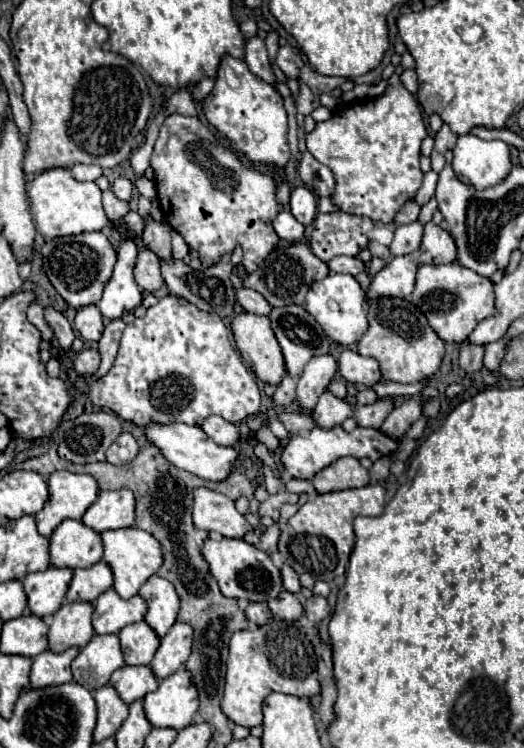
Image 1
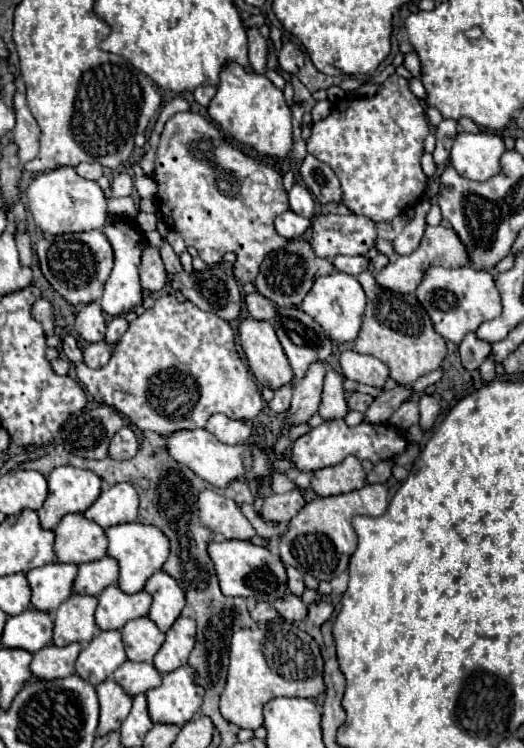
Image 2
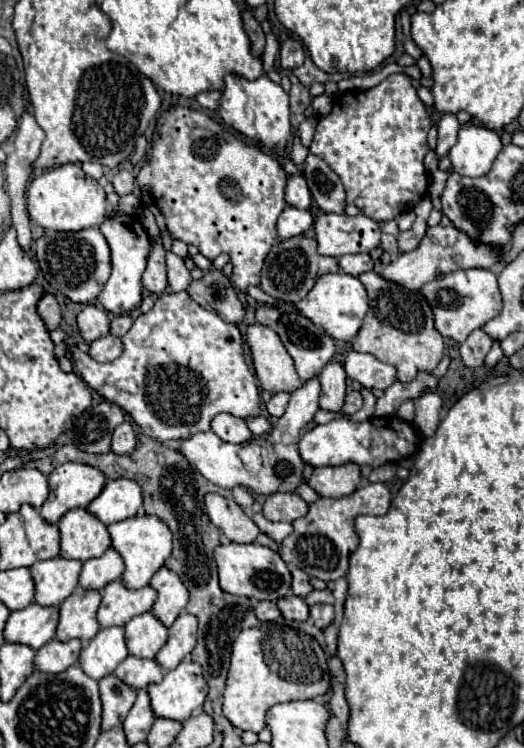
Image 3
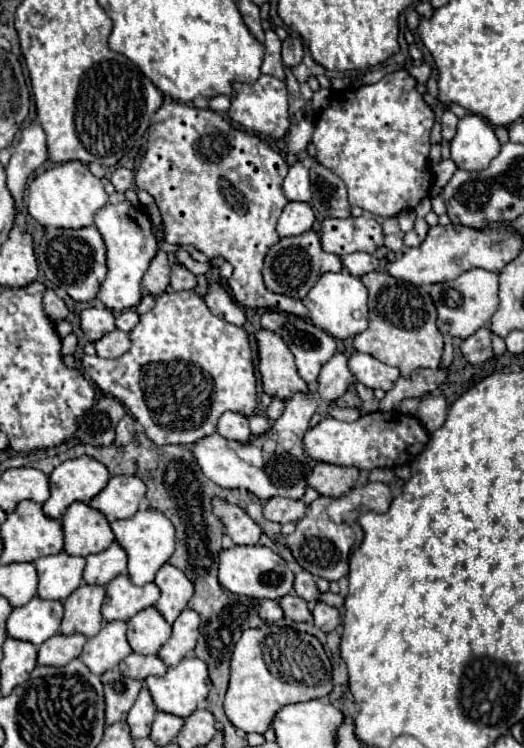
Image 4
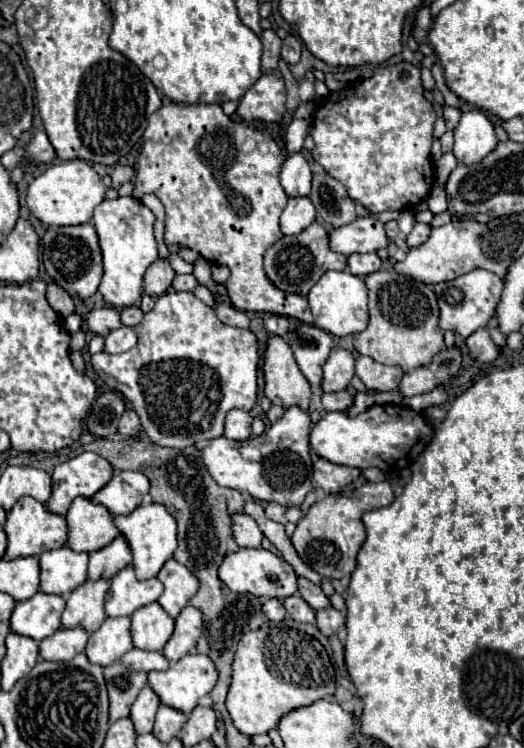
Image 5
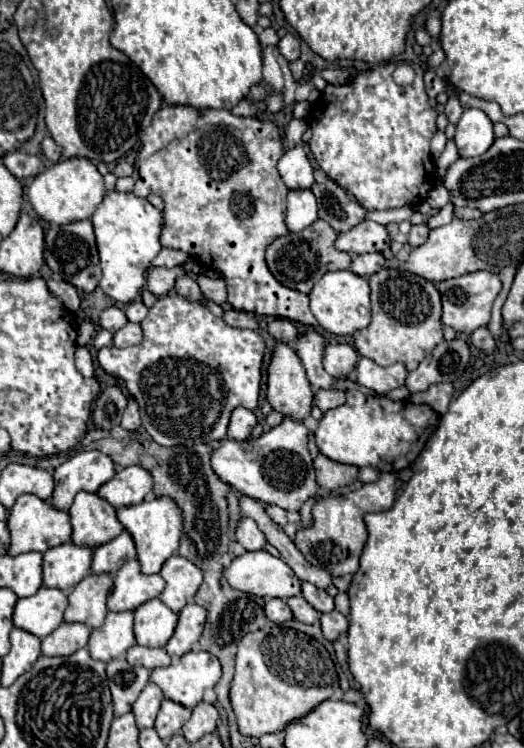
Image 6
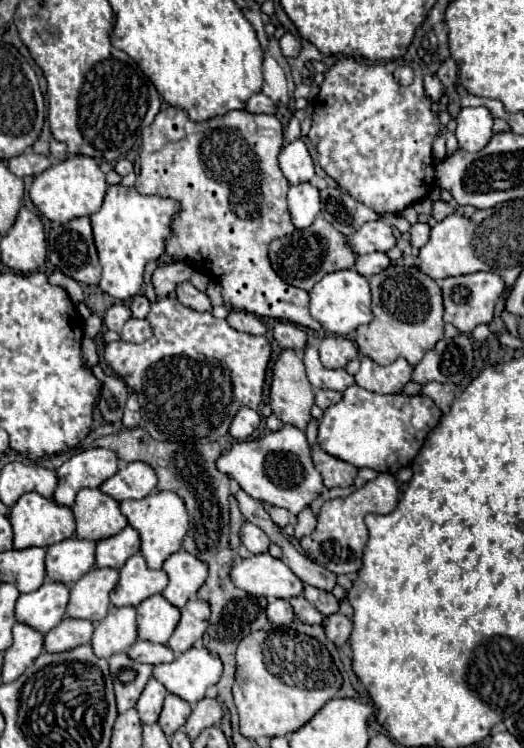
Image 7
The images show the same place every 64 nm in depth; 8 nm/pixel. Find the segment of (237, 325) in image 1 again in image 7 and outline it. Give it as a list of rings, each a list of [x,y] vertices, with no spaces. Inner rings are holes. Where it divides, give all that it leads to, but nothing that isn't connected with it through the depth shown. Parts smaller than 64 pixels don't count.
[[[284,348],[272,366],[270,406],[282,422],[290,422],[304,430],[314,404],[314,392],[308,384],[304,362],[294,350]]]

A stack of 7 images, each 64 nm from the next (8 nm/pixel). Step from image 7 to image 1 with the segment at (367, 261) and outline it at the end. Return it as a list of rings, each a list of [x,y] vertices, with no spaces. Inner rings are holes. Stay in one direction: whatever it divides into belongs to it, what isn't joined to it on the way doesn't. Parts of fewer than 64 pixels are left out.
[[[336,256],[328,262],[328,268],[330,272],[344,272],[344,274],[360,274],[366,270],[364,262],[360,262],[358,258],[352,258],[352,256]]]

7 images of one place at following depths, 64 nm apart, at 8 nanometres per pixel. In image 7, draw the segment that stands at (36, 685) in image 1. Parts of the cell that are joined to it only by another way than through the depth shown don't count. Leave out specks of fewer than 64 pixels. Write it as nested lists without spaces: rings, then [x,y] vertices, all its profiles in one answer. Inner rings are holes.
[[[66,616],[56,628],[52,628],[44,636],[44,650],[54,652],[66,652],[82,644],[90,644],[92,638],[92,624],[88,620],[74,620]]]

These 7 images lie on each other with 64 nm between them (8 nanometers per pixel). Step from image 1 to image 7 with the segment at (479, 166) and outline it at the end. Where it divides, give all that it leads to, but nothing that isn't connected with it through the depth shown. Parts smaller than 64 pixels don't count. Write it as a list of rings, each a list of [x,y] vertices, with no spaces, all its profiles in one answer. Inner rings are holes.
[[[462,108],[458,122],[458,146],[480,152],[492,138],[492,116],[486,108]]]

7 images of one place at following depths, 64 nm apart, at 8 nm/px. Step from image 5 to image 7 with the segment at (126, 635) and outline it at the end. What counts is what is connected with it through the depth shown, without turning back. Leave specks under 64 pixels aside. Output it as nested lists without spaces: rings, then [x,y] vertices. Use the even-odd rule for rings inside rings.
[[[110,608],[108,616],[94,628],[92,650],[98,658],[110,658],[112,654],[126,652],[136,642],[136,610]]]

